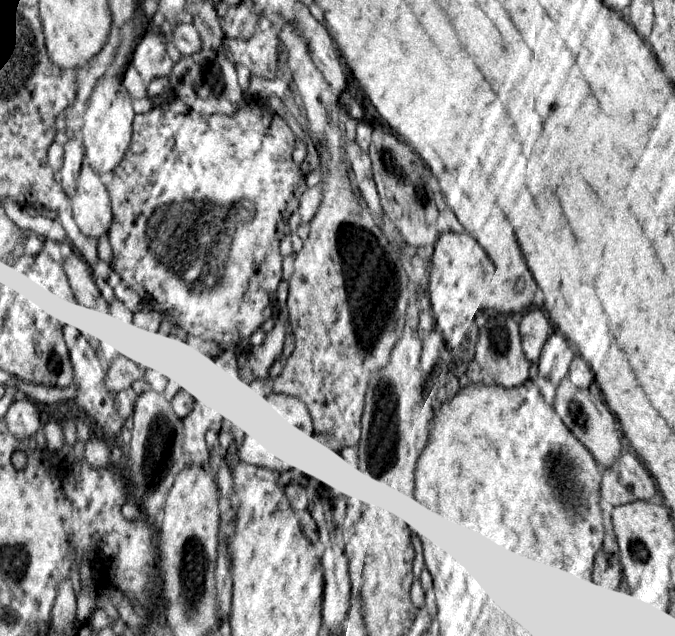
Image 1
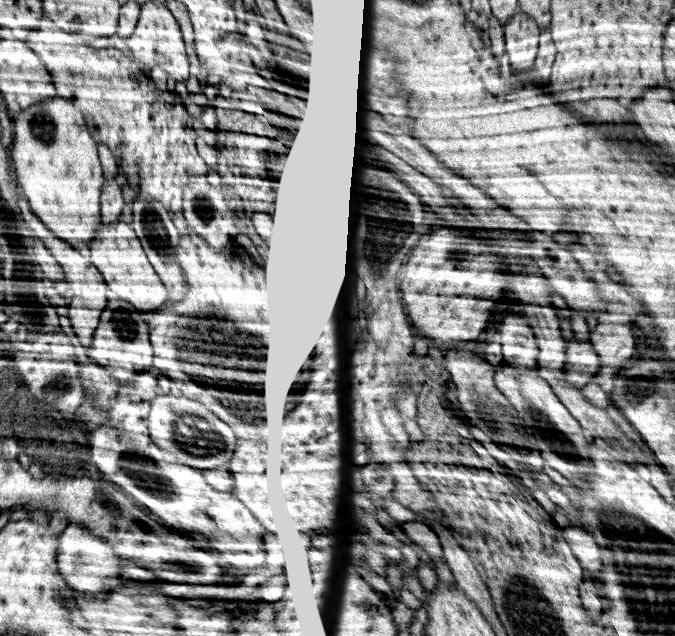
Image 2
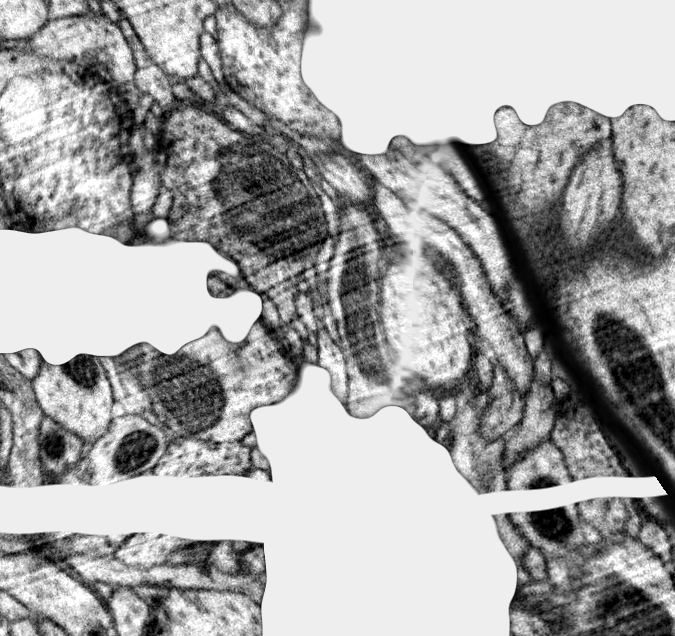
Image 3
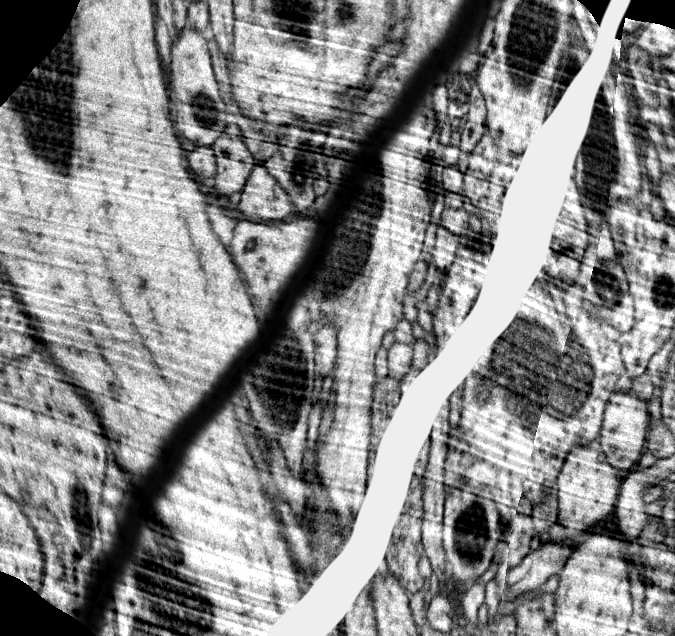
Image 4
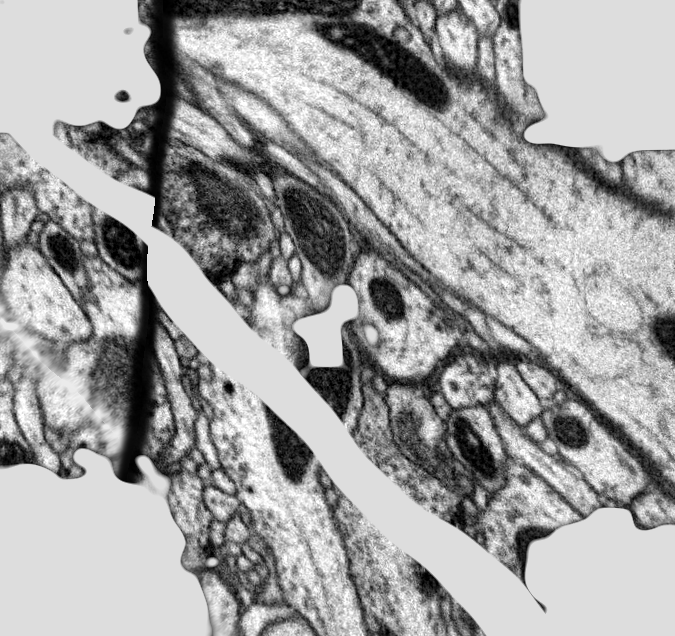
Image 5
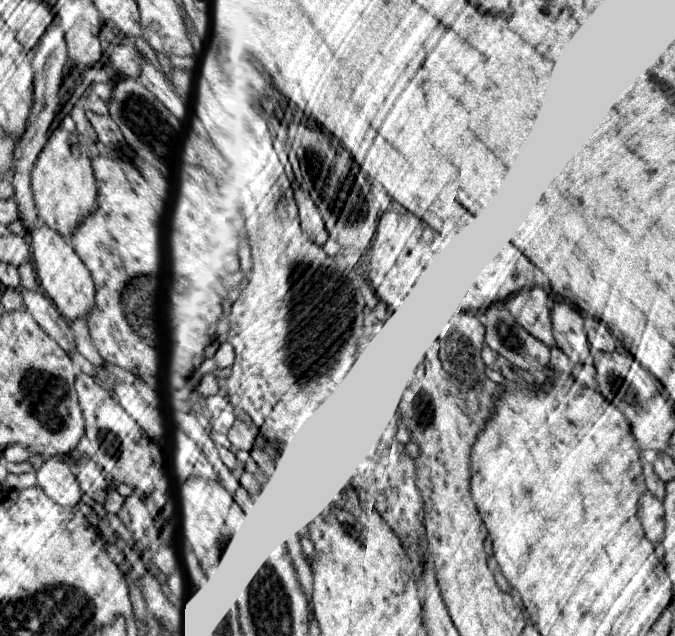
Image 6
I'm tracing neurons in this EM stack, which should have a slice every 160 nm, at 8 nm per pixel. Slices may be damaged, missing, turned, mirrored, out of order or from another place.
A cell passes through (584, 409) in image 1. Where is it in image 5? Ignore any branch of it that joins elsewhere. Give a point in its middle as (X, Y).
(613, 472)

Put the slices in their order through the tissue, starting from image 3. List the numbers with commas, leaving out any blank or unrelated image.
3, 2, 5, 4, 6, 1

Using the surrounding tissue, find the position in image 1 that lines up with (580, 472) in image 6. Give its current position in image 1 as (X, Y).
(529, 495)

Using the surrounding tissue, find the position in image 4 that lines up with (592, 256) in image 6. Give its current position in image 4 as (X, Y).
(157, 222)

